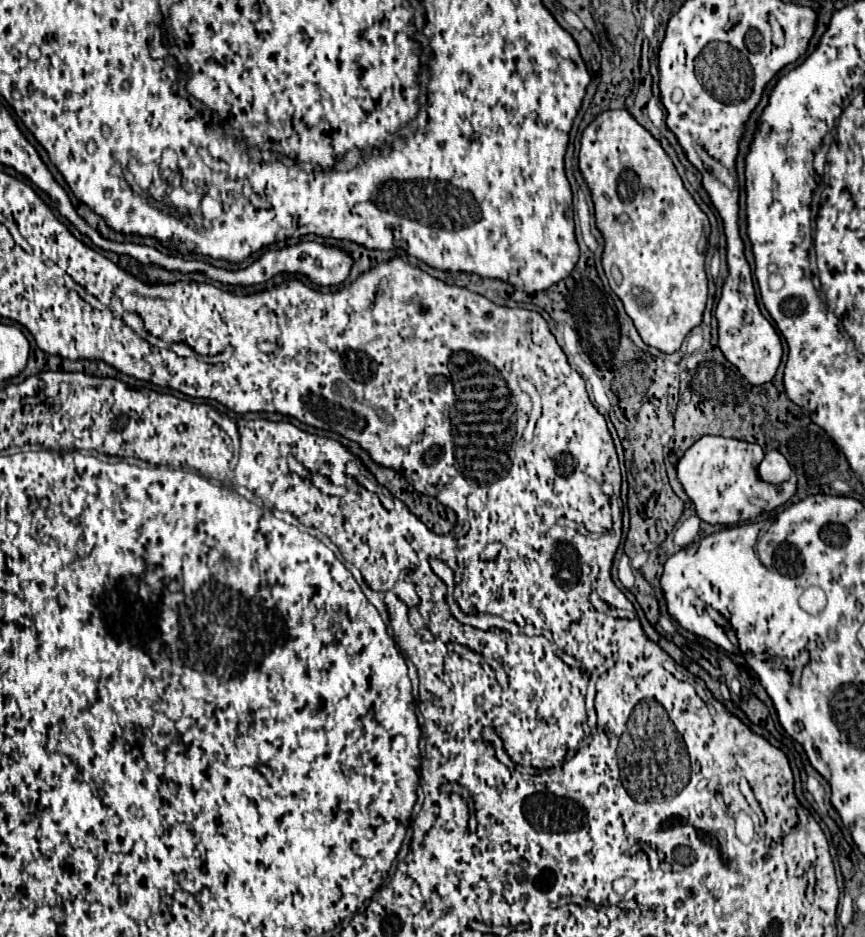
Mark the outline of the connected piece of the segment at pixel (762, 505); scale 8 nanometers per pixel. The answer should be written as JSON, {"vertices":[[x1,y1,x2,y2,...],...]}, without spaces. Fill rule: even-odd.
{"vertices":[[714,435,700,437,690,449,684,451,684,455,676,465,676,471,686,495,696,507,696,515,712,525,738,525,742,521,760,515,762,511,774,511,776,507,784,505,796,491,796,485,788,481,792,469,784,459,784,455,780,455,778,451,768,451,764,457,760,445,738,439,726,439],[760,459,764,459,762,481,760,475,756,473]]}

